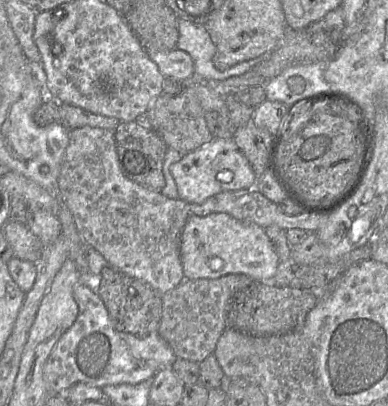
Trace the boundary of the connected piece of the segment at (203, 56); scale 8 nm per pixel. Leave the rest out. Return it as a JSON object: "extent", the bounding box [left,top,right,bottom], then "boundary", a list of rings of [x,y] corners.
{"extent":[176,19,271,80],"boundary":[[[178,19],[179,36],[176,47],[186,52],[193,61],[194,74],[197,80],[226,80],[242,75],[254,66],[269,58],[271,52],[266,52],[256,58],[240,62],[226,70],[218,70],[213,64],[216,47],[210,35],[201,24],[186,19]]]}

